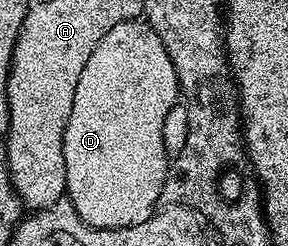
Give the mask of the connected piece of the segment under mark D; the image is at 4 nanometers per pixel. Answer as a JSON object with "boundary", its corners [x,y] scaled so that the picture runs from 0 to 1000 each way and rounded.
{"boundary":[[[497,77],[410,89],[299,252],[285,317],[271,317],[271,366],[257,366],[250,472],[222,549],[229,642],[229,797],[257,854],[319,927],[448,927],[493,902],[538,846],[569,728],[583,720],[590,618],[569,589],[569,516],[583,467],[628,402],[618,301],[563,154]]]}

